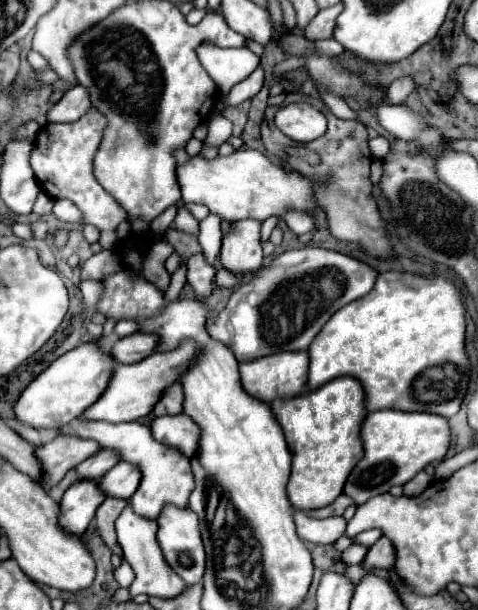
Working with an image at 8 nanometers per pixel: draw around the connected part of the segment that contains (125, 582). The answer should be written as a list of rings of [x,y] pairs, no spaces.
[[[122,561],[122,565],[118,569],[114,569],[114,577],[120,583],[120,587],[130,587],[130,583],[134,581],[134,571],[132,571],[130,563]]]

